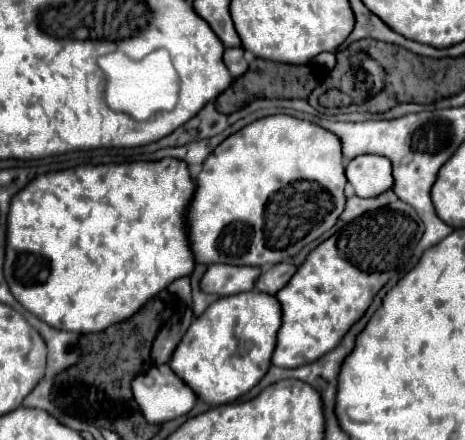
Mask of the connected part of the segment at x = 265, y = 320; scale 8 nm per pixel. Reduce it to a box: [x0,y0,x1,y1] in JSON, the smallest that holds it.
[170,290,282,404]

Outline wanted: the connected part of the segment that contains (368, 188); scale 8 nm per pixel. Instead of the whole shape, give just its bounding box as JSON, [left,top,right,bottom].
[346,154,394,198]

